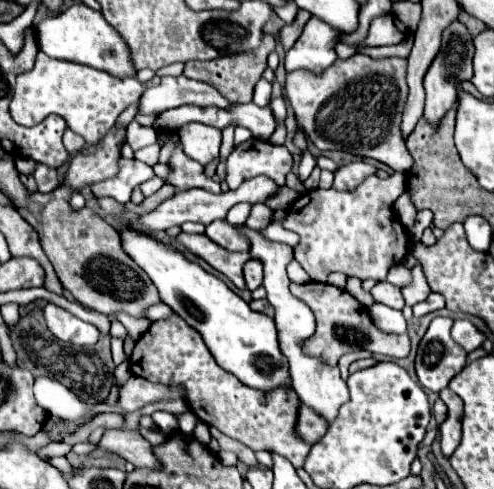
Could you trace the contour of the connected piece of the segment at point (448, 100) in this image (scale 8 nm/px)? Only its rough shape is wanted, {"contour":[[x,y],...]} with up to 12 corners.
{"contour":[[454,20],[424,76],[424,118],[456,102],[456,82],[472,78],[474,44]]}

